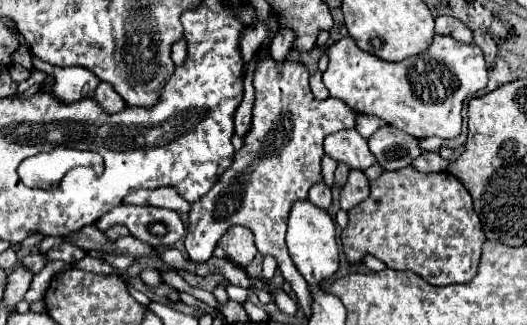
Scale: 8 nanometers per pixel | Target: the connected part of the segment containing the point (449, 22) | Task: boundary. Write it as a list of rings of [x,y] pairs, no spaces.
[[[437,17],[435,19],[435,33],[439,35],[447,35],[453,37],[461,43],[471,43],[473,41],[473,33],[467,25],[463,25],[459,19],[455,17]]]

